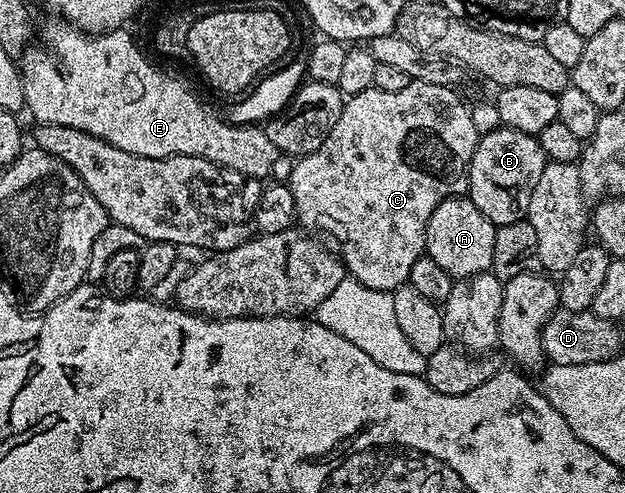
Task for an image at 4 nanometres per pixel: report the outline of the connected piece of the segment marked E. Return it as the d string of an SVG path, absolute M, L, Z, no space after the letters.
M59 18L53 20L53 24L44 28L44 48L33 47L25 51L18 64L24 87L24 108L32 111L36 124L70 126L74 130L94 134L94 138L102 138L112 146L118 146L118 150L127 150L142 158L206 158L218 166L259 181L275 170L278 153L274 142L266 138L263 127L232 124L223 115L215 116L182 81L155 68L144 57L143 50L136 45L128 30L116 28L113 32L89 34Z

